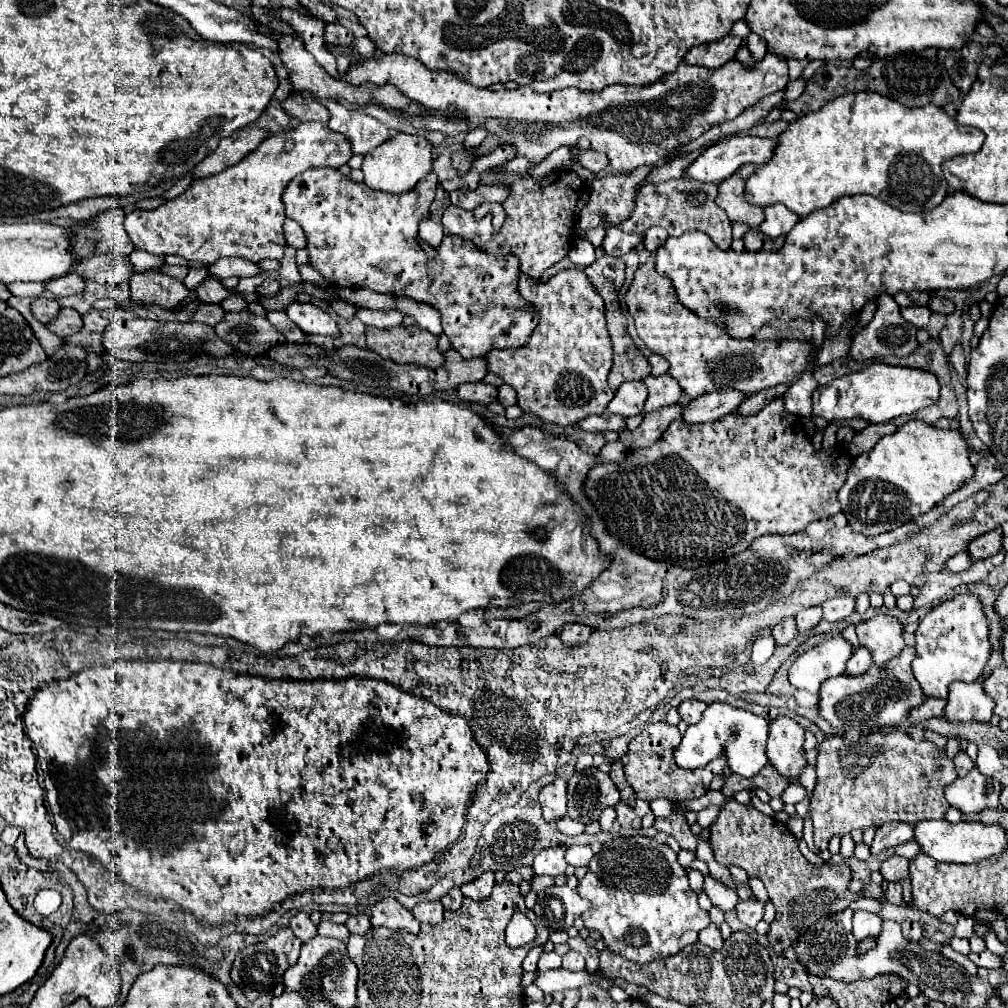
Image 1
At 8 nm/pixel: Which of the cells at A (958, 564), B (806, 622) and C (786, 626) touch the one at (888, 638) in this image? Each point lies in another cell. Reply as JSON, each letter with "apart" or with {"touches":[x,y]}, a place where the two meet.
{"A":"apart","B":"apart","C":"apart"}

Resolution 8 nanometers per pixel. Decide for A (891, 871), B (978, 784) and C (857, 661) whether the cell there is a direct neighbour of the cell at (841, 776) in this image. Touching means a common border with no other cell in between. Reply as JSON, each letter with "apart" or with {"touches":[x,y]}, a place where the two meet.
{"A":"apart","B":{"touches":[944,793]},"C":"apart"}

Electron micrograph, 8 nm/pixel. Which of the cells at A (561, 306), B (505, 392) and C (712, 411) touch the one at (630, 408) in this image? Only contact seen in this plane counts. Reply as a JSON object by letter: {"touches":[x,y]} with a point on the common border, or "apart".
{"A":{"touches":[609,401]},"B":"apart","C":"apart"}

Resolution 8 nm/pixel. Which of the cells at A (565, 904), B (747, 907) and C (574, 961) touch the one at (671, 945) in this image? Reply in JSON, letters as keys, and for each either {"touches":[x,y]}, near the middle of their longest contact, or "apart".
{"A":{"touches":[585,899]},"B":"apart","C":"apart"}

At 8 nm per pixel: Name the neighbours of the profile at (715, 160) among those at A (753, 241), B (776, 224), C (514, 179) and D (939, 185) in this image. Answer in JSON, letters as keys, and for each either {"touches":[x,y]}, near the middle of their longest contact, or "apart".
{"A":"apart","B":"apart","C":"apart","D":{"touches":[770,157]}}

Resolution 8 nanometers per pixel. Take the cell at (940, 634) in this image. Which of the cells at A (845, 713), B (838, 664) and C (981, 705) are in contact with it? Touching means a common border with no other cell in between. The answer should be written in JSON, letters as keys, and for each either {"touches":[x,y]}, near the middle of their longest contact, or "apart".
{"A":{"touches":[914,673]},"B":"apart","C":{"touches":[958,680]}}

